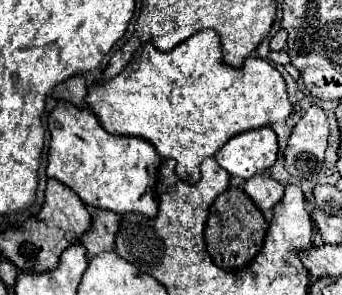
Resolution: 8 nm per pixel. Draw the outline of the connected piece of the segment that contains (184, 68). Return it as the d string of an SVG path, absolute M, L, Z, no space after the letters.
M201 30L167 52L157 50L151 42L143 44L121 74L117 74L109 82L95 80L93 88L85 96L85 102L107 132L121 136L141 136L149 140L159 156L167 156L177 162L175 174L191 184L199 182L199 164L203 162L203 158L215 156L215 152L229 138L245 130L287 120L291 114L285 80L275 70L275 66L261 58L247 58L243 62L243 68L225 64L219 54L219 34L215 30Z

